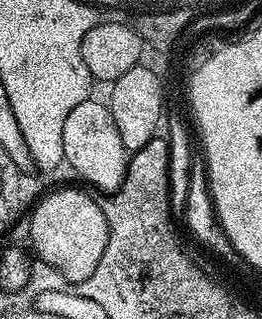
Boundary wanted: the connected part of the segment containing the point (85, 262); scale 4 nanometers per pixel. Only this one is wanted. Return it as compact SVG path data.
M62 188L46 193L33 205L28 216L33 253L58 269L67 283L83 285L92 276L108 244L107 219L102 205L76 188Z

